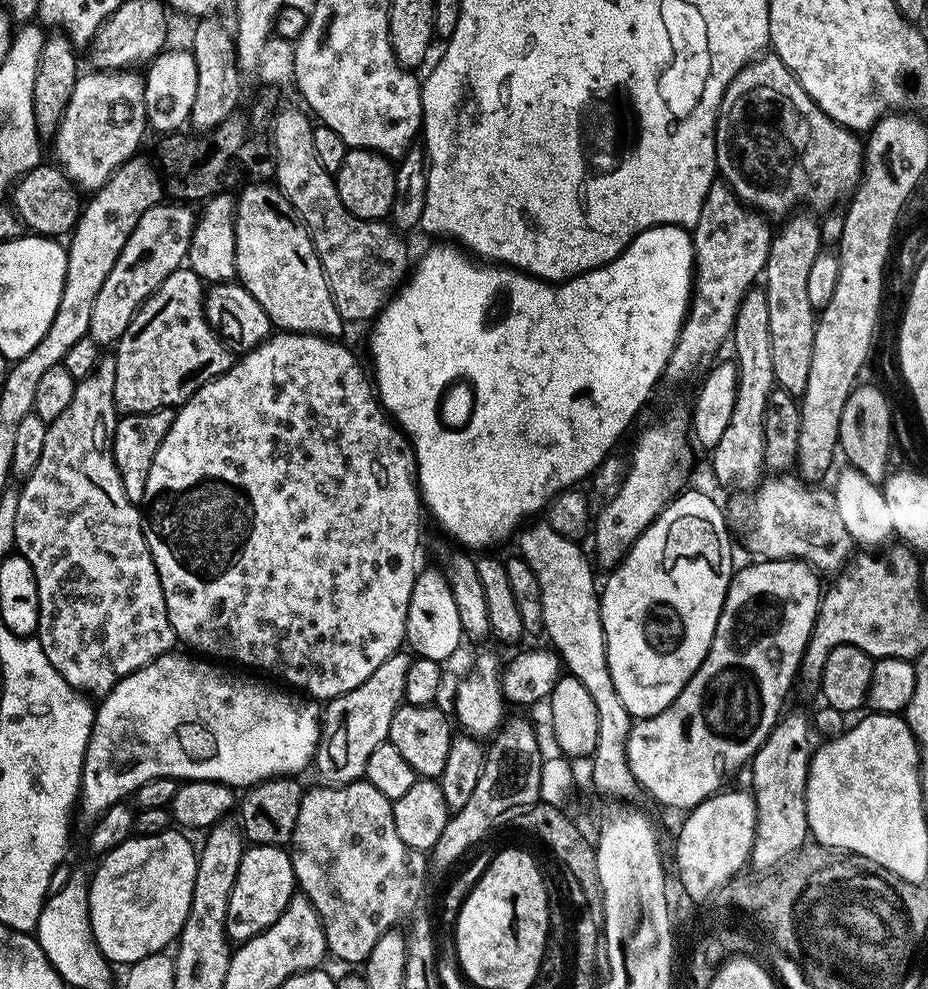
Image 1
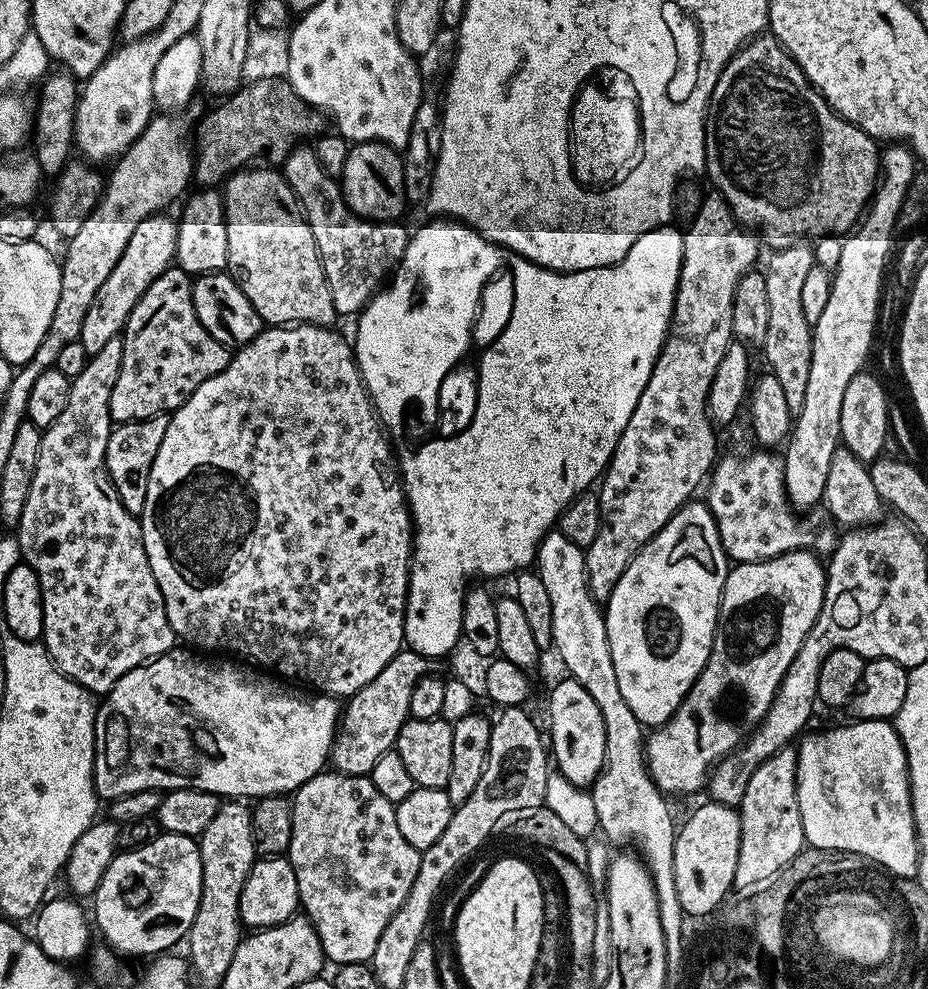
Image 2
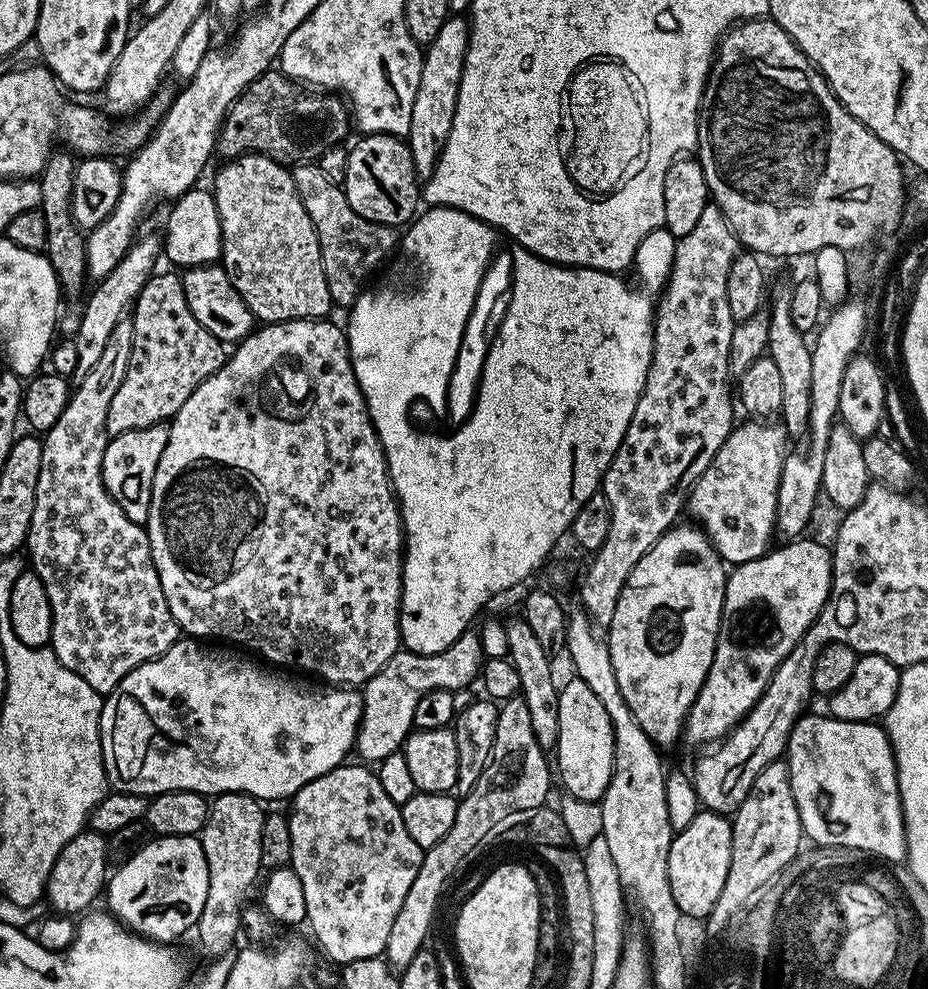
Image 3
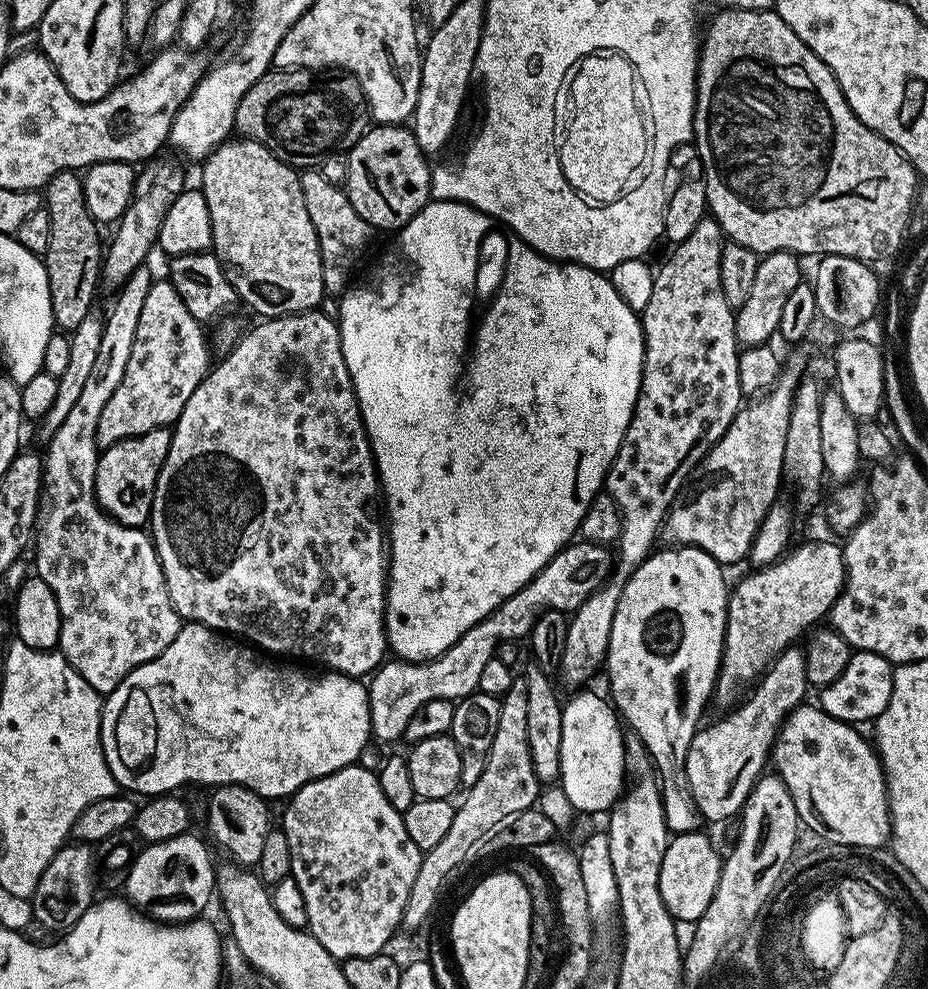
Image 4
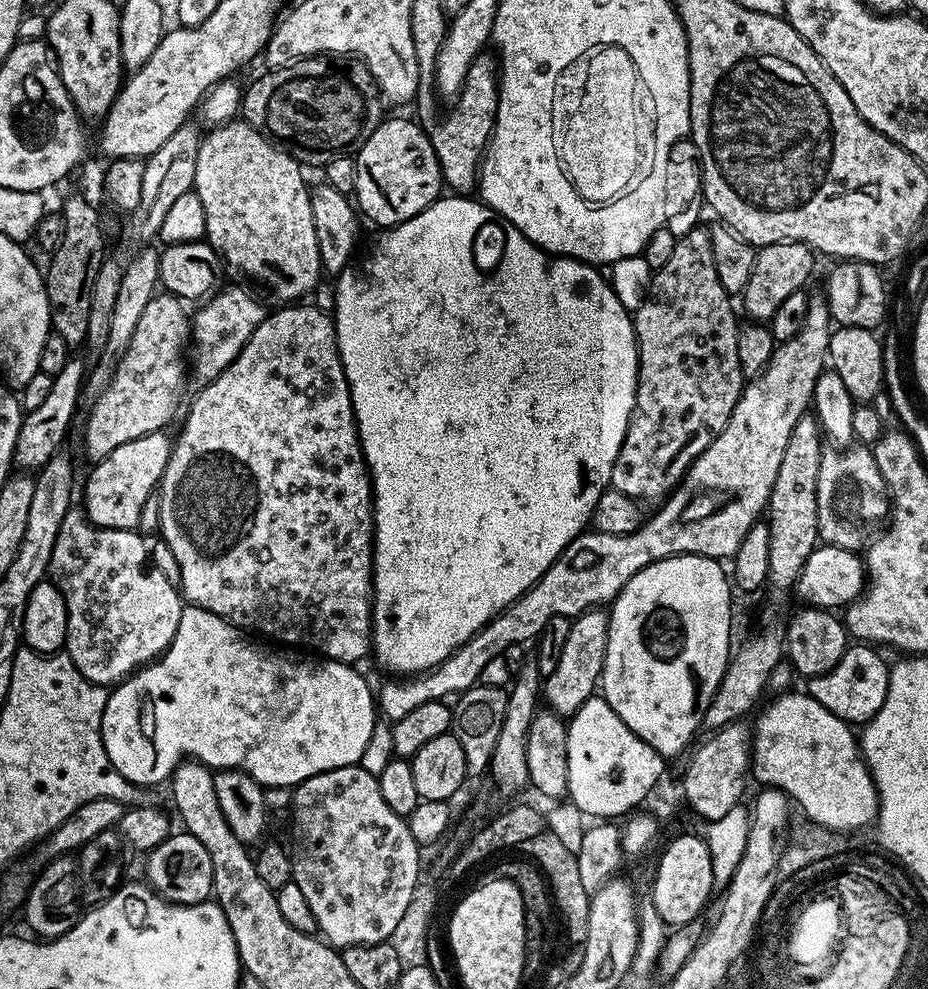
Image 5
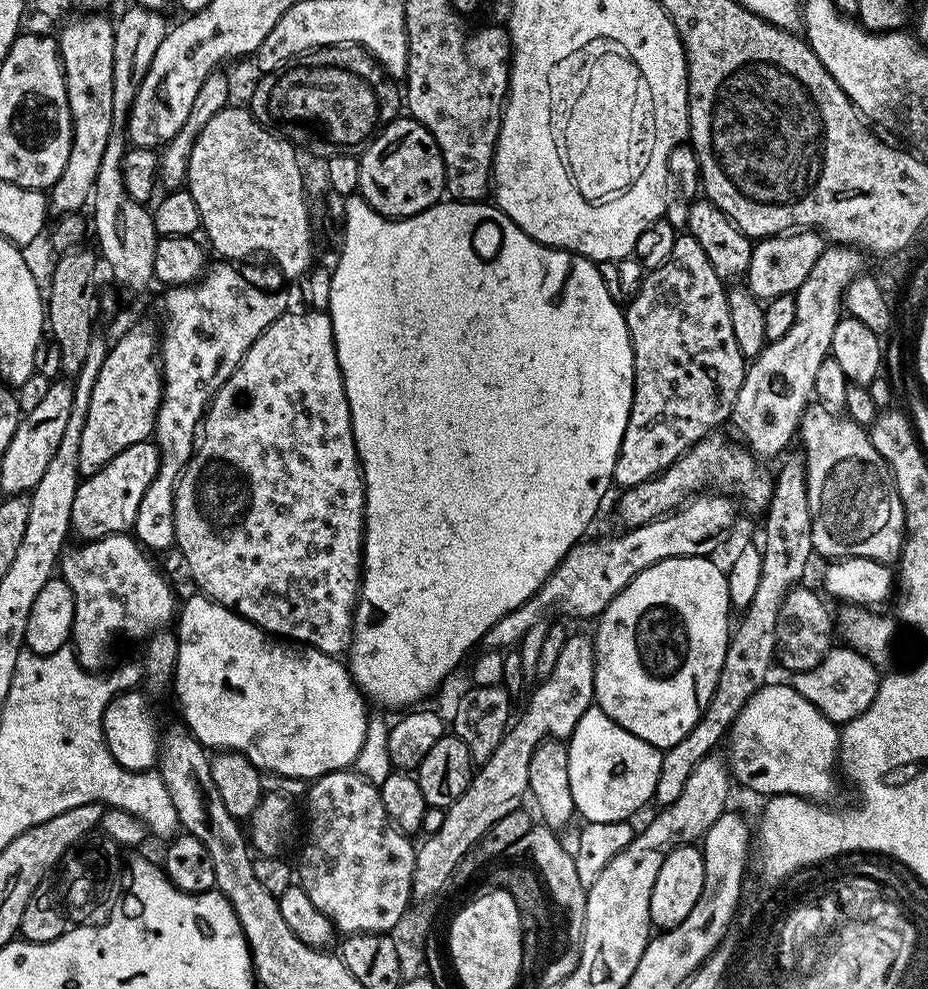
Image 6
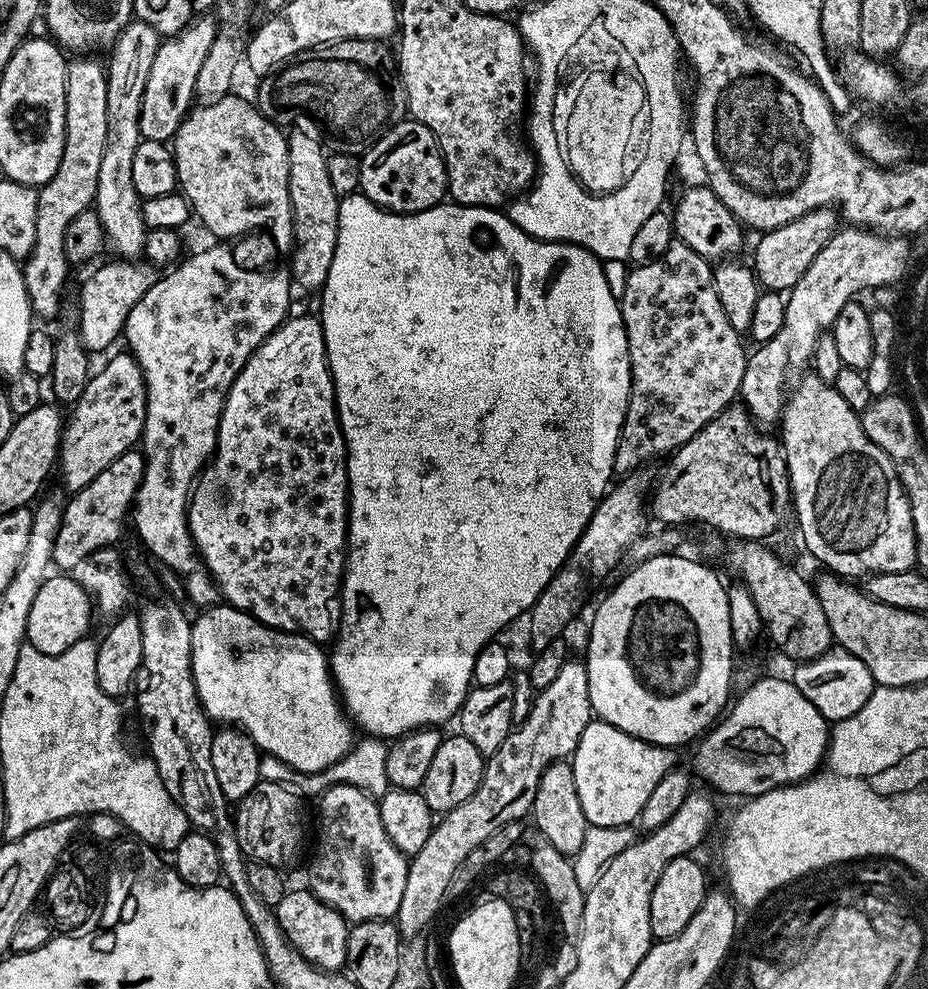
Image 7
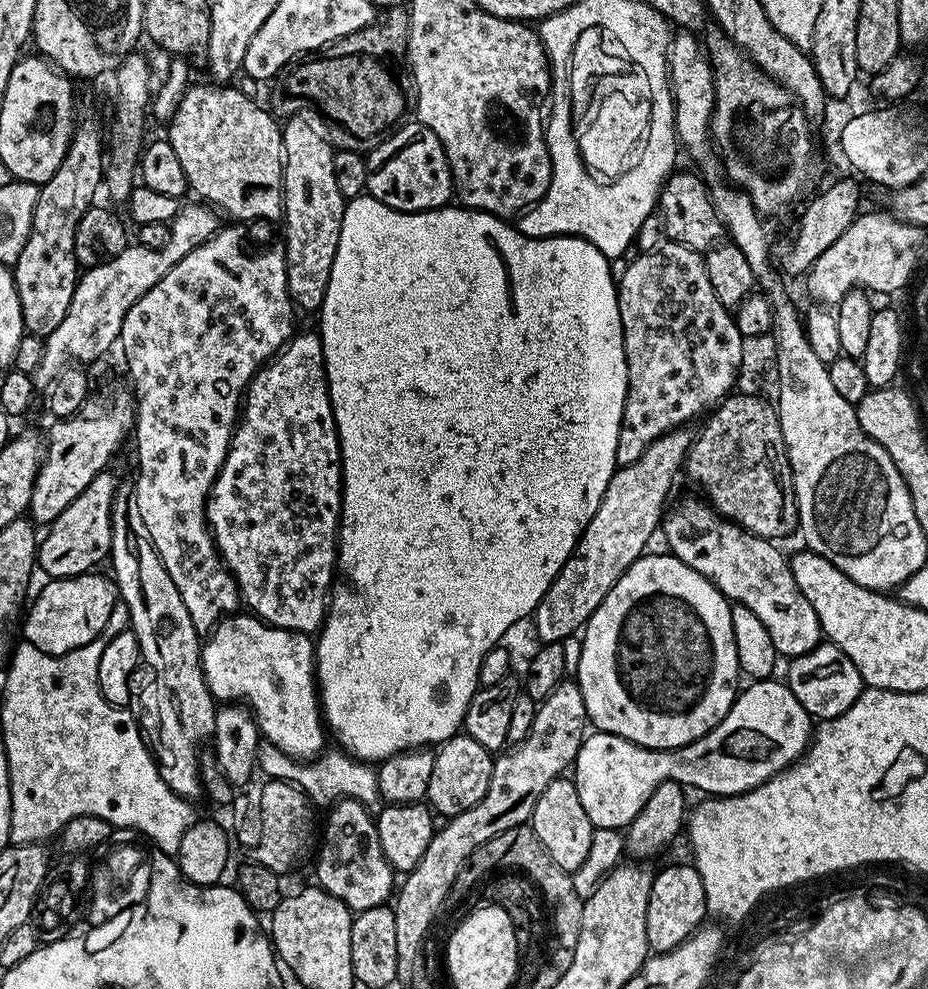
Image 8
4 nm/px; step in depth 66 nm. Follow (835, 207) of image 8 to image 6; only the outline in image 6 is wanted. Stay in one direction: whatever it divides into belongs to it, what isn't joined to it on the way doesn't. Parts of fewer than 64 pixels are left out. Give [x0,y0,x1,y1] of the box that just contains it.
[746,230,825,302]

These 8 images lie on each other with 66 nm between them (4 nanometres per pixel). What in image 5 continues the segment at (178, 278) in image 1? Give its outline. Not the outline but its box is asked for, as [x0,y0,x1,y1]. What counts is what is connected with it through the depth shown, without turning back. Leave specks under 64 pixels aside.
[84,291,190,462]

